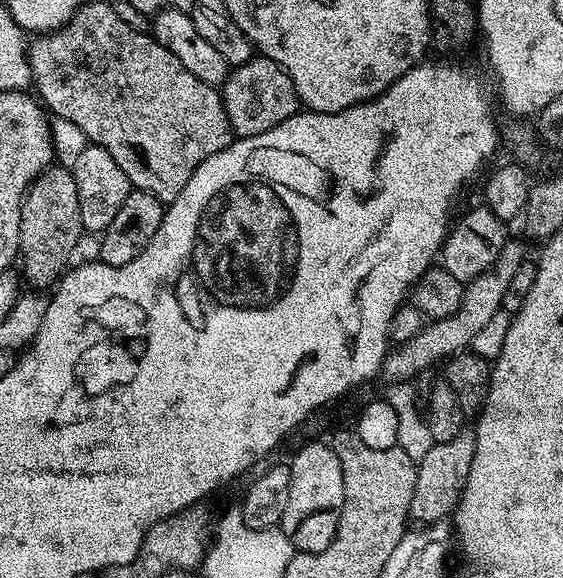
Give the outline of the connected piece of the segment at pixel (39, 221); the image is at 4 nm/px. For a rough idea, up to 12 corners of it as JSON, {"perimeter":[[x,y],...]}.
{"perimeter":[[51,165],[28,188],[19,255],[51,289],[83,236],[76,179]]}

